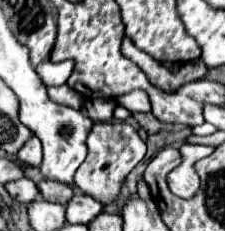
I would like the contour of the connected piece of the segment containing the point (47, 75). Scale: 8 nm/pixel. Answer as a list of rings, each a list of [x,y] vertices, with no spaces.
[[[46,60],[36,68],[36,72],[46,86],[62,86],[62,84],[66,84],[68,74],[72,72],[72,62],[54,64],[54,62]]]

